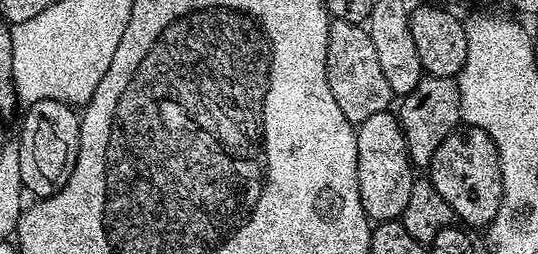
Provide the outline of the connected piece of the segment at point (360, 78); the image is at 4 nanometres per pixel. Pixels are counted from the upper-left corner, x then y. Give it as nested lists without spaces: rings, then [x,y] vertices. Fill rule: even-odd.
[[[330,20],[327,35],[327,79],[331,95],[335,95],[335,103],[339,103],[339,111],[343,111],[345,118],[355,127],[371,119],[371,115],[386,112],[392,101],[394,104],[395,95],[383,76],[375,43],[371,43],[371,35],[365,25]]]

